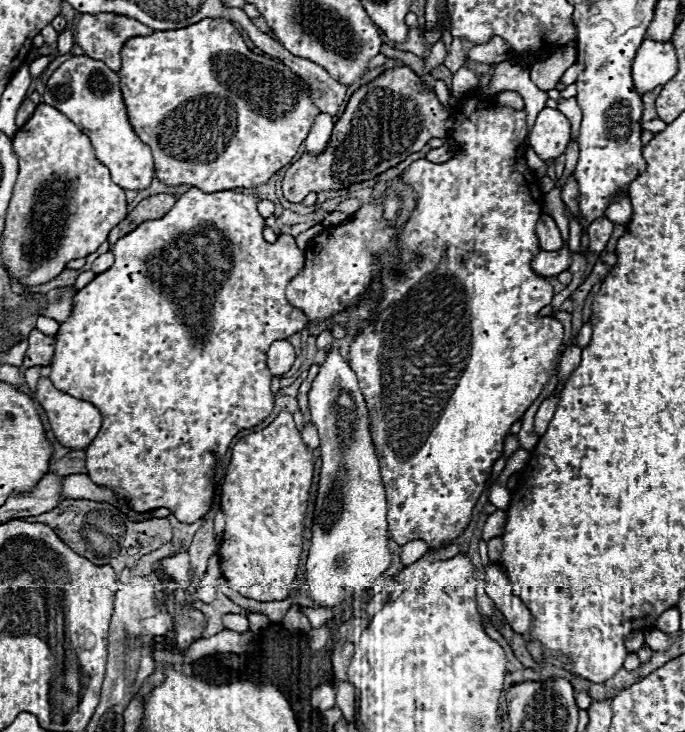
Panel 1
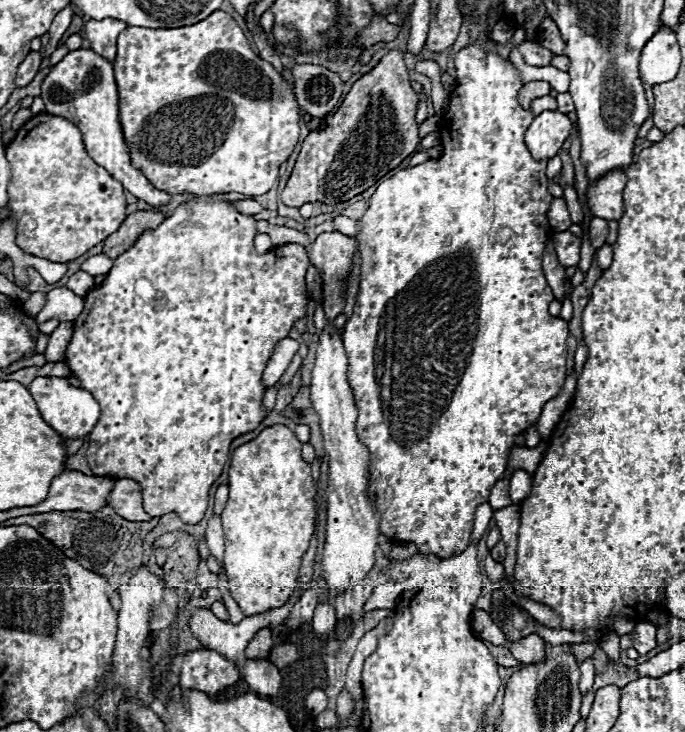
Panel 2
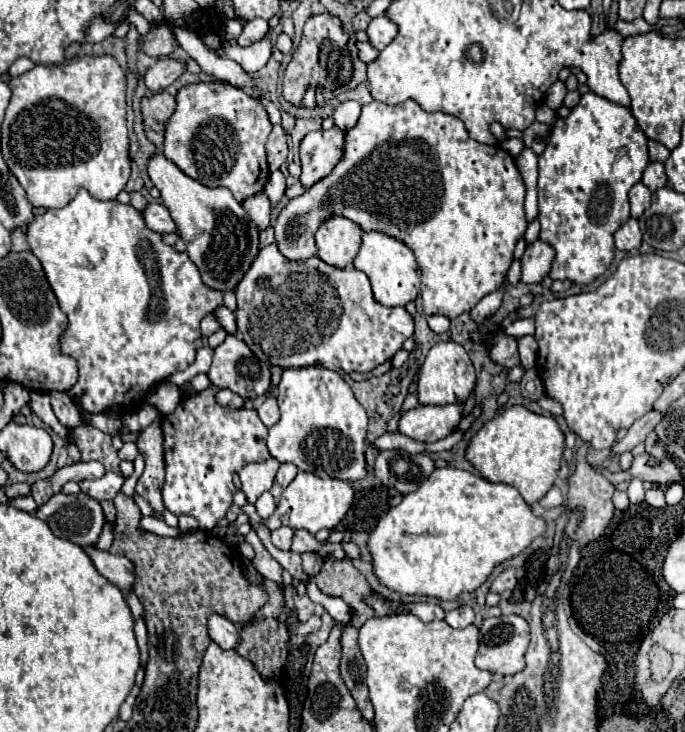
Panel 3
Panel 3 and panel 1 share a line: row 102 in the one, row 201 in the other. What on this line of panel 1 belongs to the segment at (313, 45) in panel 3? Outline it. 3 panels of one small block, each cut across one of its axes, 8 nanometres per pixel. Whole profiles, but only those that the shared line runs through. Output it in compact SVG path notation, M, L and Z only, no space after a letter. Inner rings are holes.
M406 66L392 68L354 92L334 126L326 152L316 158L304 154L292 164L284 176L282 194L286 200L298 204L308 192L342 190L350 184L376 178L412 152L422 150L428 140L450 138L452 126L452 110L446 110L440 104L432 88L422 86L418 74Z

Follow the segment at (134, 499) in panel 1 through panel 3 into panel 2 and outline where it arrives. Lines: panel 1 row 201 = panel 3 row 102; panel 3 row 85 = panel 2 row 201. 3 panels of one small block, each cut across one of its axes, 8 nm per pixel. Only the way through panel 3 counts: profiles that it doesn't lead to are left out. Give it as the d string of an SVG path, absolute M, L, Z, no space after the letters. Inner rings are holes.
M204 196L194 198L174 210L170 218L166 218L156 230L144 232L136 244L120 254L114 260L112 270L106 274L102 286L92 288L84 298L84 310L74 320L74 336L66 350L66 362L72 370L72 376L82 380L82 388L88 390L96 402L100 404L100 418L90 432L90 448L88 448L88 464L96 476L114 476L114 478L132 478L142 486L144 510L150 516L164 516L168 512L178 512L178 516L186 524L196 524L202 520L208 506L208 490L214 480L222 474L224 464L230 456L230 444L240 434L252 432L264 420L266 412L260 402L266 392L262 384L262 372L276 348L276 344L288 336L292 324L304 316L304 308L308 304L306 294L306 268L310 264L306 248L300 244L292 246L276 246L266 254L256 254L254 236L256 236L256 220L252 216L240 214L232 208L230 200L220 200L220 196Z

